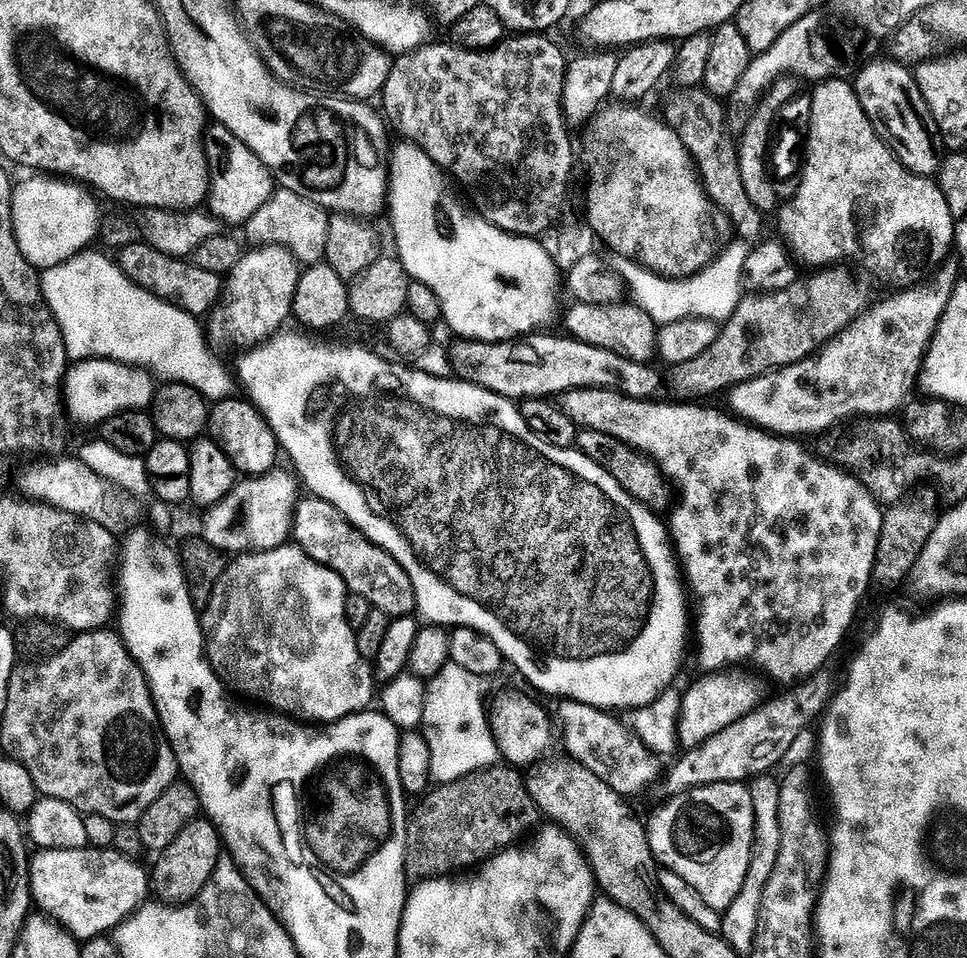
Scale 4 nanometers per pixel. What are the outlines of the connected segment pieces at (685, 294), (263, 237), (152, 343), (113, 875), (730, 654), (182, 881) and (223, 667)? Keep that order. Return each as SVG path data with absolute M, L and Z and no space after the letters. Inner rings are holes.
M737 237L731 241L717 259L707 265L698 275L684 280L668 280L656 273L651 273L639 265L632 264L624 272L629 291L634 294L636 306L643 309L657 325L673 324L674 321L687 319L712 320L723 324L734 314L740 305L743 287L743 274L746 258L754 251L753 241Z
M280 188L273 192L270 202L266 202L266 206L262 206L262 210L258 210L258 214L254 214L254 218L243 225L243 239L248 239L249 245L261 248L284 247L301 265L311 266L325 259L329 219L329 213L314 202L298 198L298 194Z
M84 250L71 256L66 262L47 269L42 276L44 300L62 330L69 361L117 360L119 364L131 364L132 367L147 370L157 377L164 376L160 378L165 381L190 386L209 402L235 397L237 377L233 373L231 376L204 345L204 336L200 333L201 321L189 312L183 312L142 290L137 284L130 282L130 278L126 278L115 259L107 260L102 253L92 251Z
M79 848L78 850L37 851L28 872L31 899L43 915L66 929L77 941L94 940L118 928L137 908L141 907L146 892L146 872L122 853L110 848Z
M575 388L572 392L563 393L562 408L577 429L610 434L624 444L639 449L660 466L664 475L678 489L678 506L673 507L670 512L670 539L682 565L687 587L694 597L694 644L695 647L696 644L700 647L700 664L704 667L703 671L711 674L741 665L738 663L742 660L753 660L758 667L782 683L782 686L793 686L807 680L829 663L827 660L835 654L836 647L851 630L864 595L869 595L885 509L873 499L869 486L863 479L855 480L857 477L851 471L837 467L828 460L826 462L811 456L795 439L765 432L764 429L757 428L727 411L724 413L716 408L703 408L705 405L700 402L651 404L648 400L640 399L636 396L625 396L623 392L611 388Z
M193 818L177 834L170 846L166 846L163 852L155 857L156 865L152 872L150 868L151 891L153 888L168 906L191 902L212 879L212 871L221 859L222 839L215 824L207 818Z
M289 542L282 548L266 550L265 552L250 552L240 554L236 560L227 565L226 581L228 580L228 601L224 604L224 613L220 616L220 621L216 624L216 629L212 632L212 637L206 640L206 660L212 665L212 670L219 677L220 683L227 686L233 693L241 692L244 696L249 696L252 700L257 700L257 705L267 706L277 714L283 714L289 718L295 718L300 722L312 722L317 720L317 725L327 726L336 723L337 720L345 720L355 712L361 711L362 704L356 701L356 691L360 688L360 680L356 675L360 672L362 659L356 645L357 633L354 628L348 625L348 600L350 593L348 587L342 582L342 578L334 570L330 570L326 565L314 562L295 543Z

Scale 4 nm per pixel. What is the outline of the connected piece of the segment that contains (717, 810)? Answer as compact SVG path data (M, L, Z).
M722 782L721 784L714 785L700 785L697 788L691 788L688 791L682 791L676 796L665 799L665 804L657 810L652 816L652 821L647 821L646 827L648 829L648 845L652 851L652 859L657 865L660 864L668 872L673 872L678 879L684 884L689 884L694 891L700 895L700 900L708 908L713 908L714 911L720 912L719 914L727 913L728 908L738 898L741 890L743 890L745 881L745 869L740 869L752 854L752 842L756 838L756 827L758 821L756 818L756 811L752 802L752 789L747 783L731 784L730 782Z

